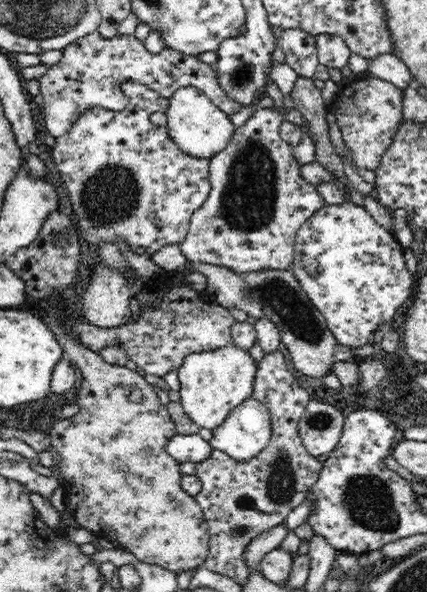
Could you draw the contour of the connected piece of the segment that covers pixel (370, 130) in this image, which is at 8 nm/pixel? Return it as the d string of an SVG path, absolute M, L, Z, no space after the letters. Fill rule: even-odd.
M364 77L337 93L330 109L335 114L352 162L362 171L377 169L385 150L391 147L403 121L402 93L400 87L389 81Z

